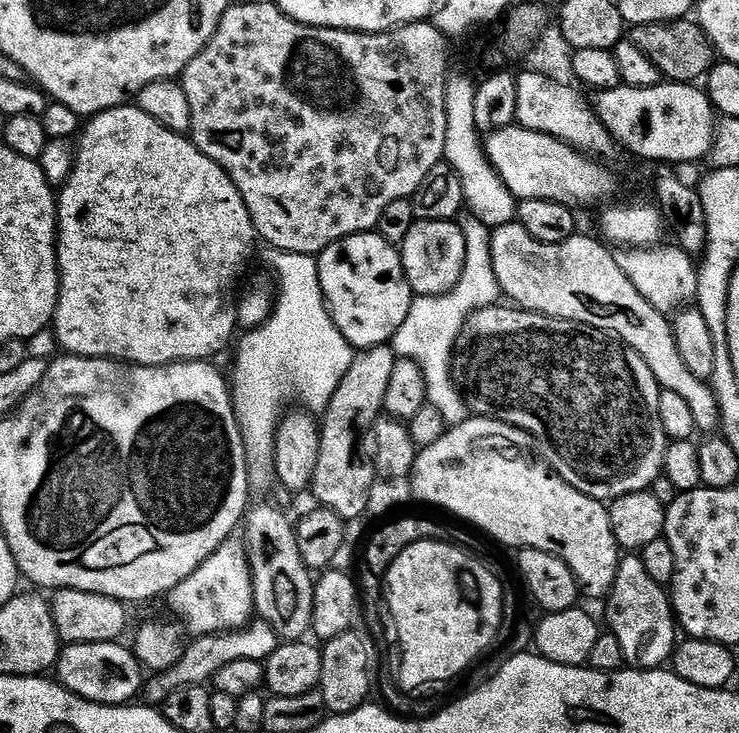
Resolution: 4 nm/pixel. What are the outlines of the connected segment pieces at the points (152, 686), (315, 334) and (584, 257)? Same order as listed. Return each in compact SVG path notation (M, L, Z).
M253 619L244 628L238 628L234 632L222 632L218 636L202 636L193 639L184 649L184 654L178 662L164 672L155 673L152 681L145 683L142 688L142 696L152 706L163 705L164 699L174 690L194 686L195 684L207 685L214 674L226 666L226 662L238 662L238 658L250 658L251 660L265 661L270 654L282 643L280 635L264 620Z
M273 251L272 268L276 271L276 276L280 279L280 292L275 293L274 307L272 316L259 328L249 331L248 336L240 344L240 350L236 356L236 370L233 376L230 376L230 391L233 395L233 404L236 407L237 419L240 422L240 431L244 433L244 449L248 451L249 461L264 460L273 455L276 447L276 427L280 425L282 417L285 415L286 409L284 404L288 404L292 399L296 399L297 405L303 406L309 413L320 414L328 407L330 398L334 398L334 390L338 390L338 386L342 382L342 378L346 378L346 370L350 370L350 362L354 355L354 349L348 340L338 330L338 326L332 320L332 316L328 313L328 303L324 300L322 294L322 286L320 285L320 266L316 256L307 256L306 254L294 254L293 252L277 252Z
M519 222L511 223L502 225L500 229L497 227L492 234L494 274L500 283L501 293L507 299L509 296L512 299L509 301L523 311L537 312L558 320L569 320L571 324L579 324L589 330L595 330L609 338L615 338L626 348L633 348L642 363L650 366L661 389L679 394L686 402L686 406L690 406L697 429L704 434L715 433L721 427L720 407L711 383L702 378L694 378L694 374L690 374L686 362L682 362L682 354L678 354L678 342L672 333L669 317L654 306L650 306L650 302L646 302L646 298L638 294L634 282L630 282L622 266L618 266L613 249L607 243L599 239L591 240L583 234L571 236L561 244L543 244L530 238L528 231Z

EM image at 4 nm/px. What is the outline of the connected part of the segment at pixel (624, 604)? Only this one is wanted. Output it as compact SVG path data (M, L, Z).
M628 554L621 559L614 586L606 597L608 603L607 631L622 645L625 665L636 670L660 670L672 659L678 643L678 621L665 585L654 582L646 574L639 555Z

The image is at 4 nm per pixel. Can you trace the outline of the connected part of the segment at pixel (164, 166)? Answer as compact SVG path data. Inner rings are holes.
M121 106L119 108L107 108L105 112L97 112L83 125L82 131L78 136L76 144L76 164L72 168L72 173L67 184L63 185L58 192L58 239L56 241L56 262L60 265L60 297L56 307L54 317L54 331L56 334L56 343L67 355L70 356L94 356L97 358L107 358L117 362L127 362L138 364L142 368L164 368L168 364L189 364L195 360L205 362L211 361L212 356L216 356L228 344L228 339L232 336L232 331L237 331L236 306L238 303L238 291L236 292L236 283L240 280L240 275L244 272L244 267L248 264L248 259L252 256L252 247L258 244L256 227L250 218L250 210L246 210L246 202L242 202L242 194L238 186L218 167L206 154L202 154L193 146L191 139L187 135L179 132L172 132L166 126L159 124L153 116L146 114L138 106Z

